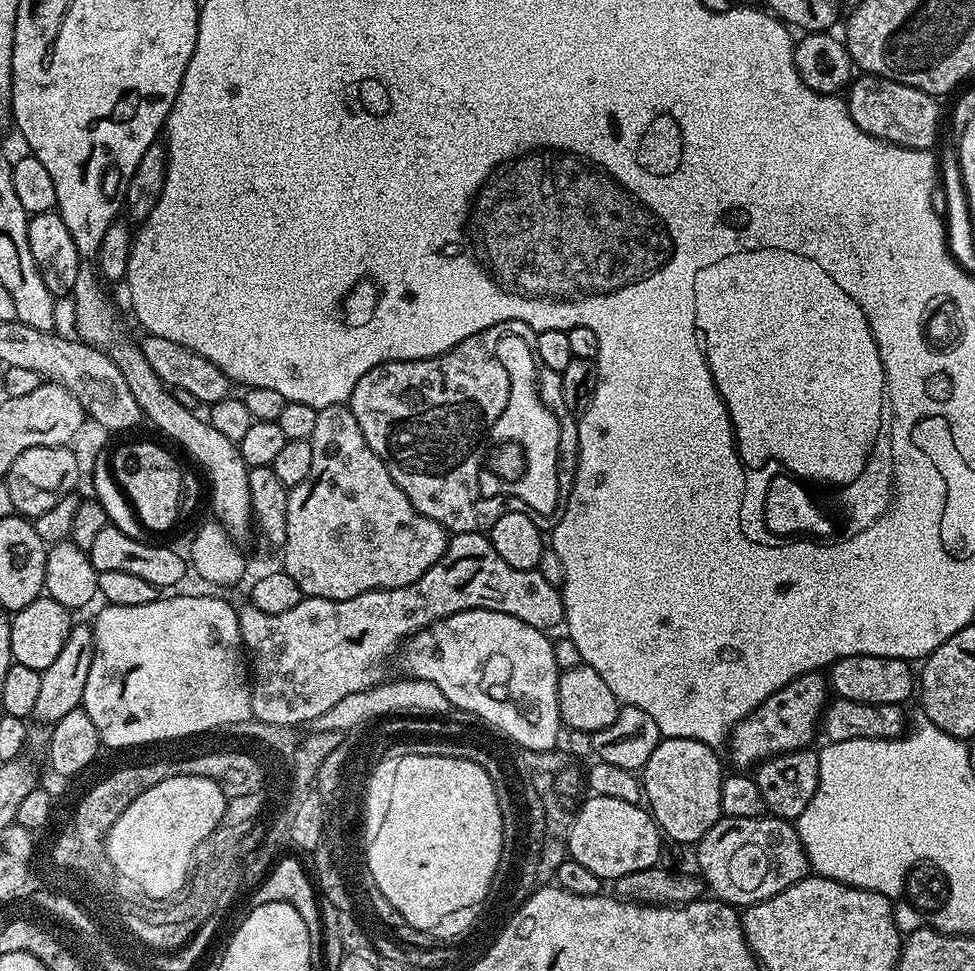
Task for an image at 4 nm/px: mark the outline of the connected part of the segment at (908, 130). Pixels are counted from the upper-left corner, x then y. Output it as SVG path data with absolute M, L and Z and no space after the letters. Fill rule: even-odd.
M860 74L853 79L846 92L846 103L850 118L866 134L877 136L891 144L901 144L904 148L933 147L936 131L940 128L940 108L937 97L926 94L914 86L894 82L890 78Z

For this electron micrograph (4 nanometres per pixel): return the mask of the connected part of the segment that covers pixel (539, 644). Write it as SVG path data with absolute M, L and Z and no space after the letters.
M462 610L441 620L435 620L428 628L415 632L403 641L404 668L414 680L425 680L438 686L453 709L475 716L489 729L501 732L513 744L521 744L535 752L551 752L559 745L562 733L560 707L558 706L558 682L561 670L555 661L553 641L547 631L526 626L510 614L494 610Z

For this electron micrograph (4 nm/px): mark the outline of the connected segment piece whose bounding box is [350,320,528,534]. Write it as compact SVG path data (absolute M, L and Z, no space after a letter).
M517 320L495 324L493 328L470 334L470 338L458 342L458 346L446 350L441 356L425 360L395 360L374 366L374 370L362 374L358 386L354 386L352 391L350 407L354 418L358 418L358 426L362 426L370 450L374 450L386 470L390 470L390 478L398 482L414 510L426 518L434 518L434 522L447 528L449 533L486 534L506 508L510 512L528 512L526 502L521 500L508 500L505 504L503 499L482 494L482 485L474 478L470 459L470 449L478 443L480 428L484 428L484 424L500 412L500 404L504 404L504 379L508 372L502 370L502 362L498 362L496 357L500 337L506 334L523 336L525 332L525 325Z

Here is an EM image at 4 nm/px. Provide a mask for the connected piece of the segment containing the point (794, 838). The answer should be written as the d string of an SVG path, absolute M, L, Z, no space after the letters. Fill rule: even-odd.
M771 814L758 818L730 818L721 815L719 822L710 826L710 830L706 830L699 844L695 845L694 852L696 864L700 867L698 872L707 891L715 899L733 906L747 906L762 902L766 898L774 898L774 894L794 886L794 882L804 879L810 872L808 855L802 846L800 835L796 832L795 823L780 820Z

